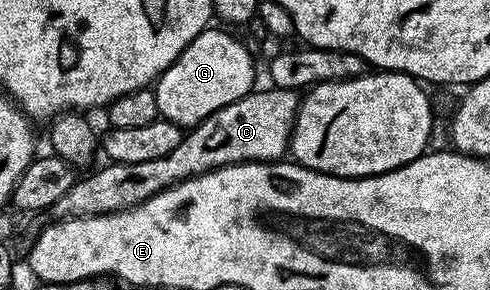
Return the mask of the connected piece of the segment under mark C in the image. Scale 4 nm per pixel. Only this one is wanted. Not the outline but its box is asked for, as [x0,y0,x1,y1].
[50,88,301,219]

